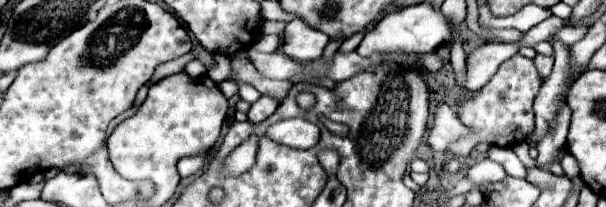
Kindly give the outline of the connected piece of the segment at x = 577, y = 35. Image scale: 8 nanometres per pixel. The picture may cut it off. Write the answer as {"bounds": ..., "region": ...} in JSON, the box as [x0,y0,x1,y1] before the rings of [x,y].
{"bounds":[551,25,589,46],"region":[[[567,25],[563,27],[562,29],[560,29],[553,36],[551,42],[559,40],[569,46],[583,39],[583,37],[586,35],[588,30],[589,30],[588,26]]]}

